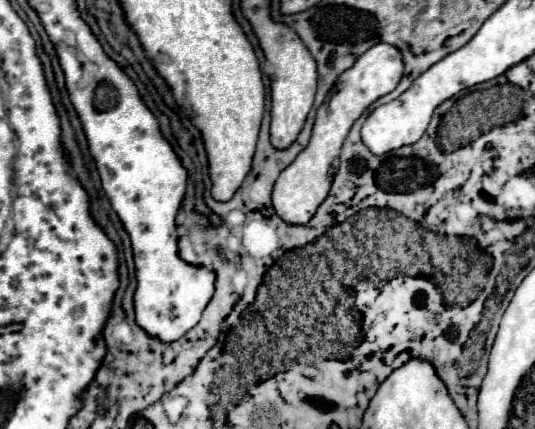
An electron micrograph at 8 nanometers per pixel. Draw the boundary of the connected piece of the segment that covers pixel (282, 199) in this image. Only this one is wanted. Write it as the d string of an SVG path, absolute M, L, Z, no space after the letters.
M376 44L366 50L356 64L346 70L338 82L334 84L332 92L324 100L324 104L316 112L316 122L312 128L310 144L296 156L296 160L282 170L274 184L272 204L276 214L288 224L306 224L324 202L330 192L332 180L340 166L340 148L352 128L352 124L362 116L362 112L380 96L392 92L404 72L402 54L392 44Z

